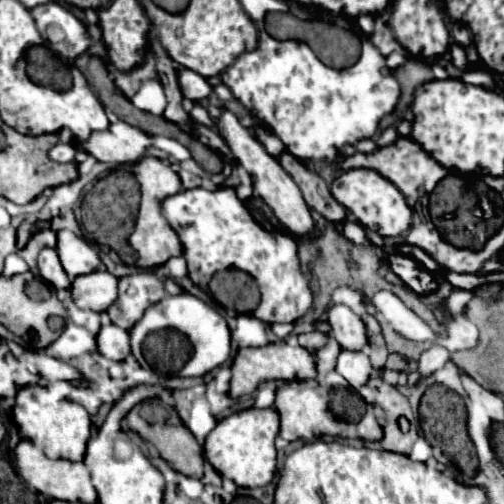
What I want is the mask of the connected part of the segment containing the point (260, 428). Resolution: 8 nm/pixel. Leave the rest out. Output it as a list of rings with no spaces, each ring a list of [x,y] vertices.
[[[273,407],[245,409],[217,423],[205,439],[205,457],[221,477],[235,481],[239,487],[265,487],[277,471],[275,437],[279,433],[279,417]]]

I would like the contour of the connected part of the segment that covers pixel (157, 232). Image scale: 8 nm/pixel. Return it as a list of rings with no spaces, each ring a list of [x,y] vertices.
[[[143,157],[135,165],[135,177],[137,177],[139,185],[141,185],[141,207],[139,207],[137,227],[135,227],[133,235],[129,237],[129,243],[139,253],[137,267],[149,269],[149,267],[163,265],[171,257],[179,257],[183,253],[183,245],[181,245],[177,233],[173,231],[173,227],[165,221],[165,217],[161,213],[163,199],[181,191],[181,179],[179,179],[179,175],[167,163],[163,163],[157,157]]]

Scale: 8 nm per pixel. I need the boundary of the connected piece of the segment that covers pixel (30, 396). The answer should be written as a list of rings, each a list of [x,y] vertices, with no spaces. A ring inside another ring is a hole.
[[[27,385],[17,391],[17,401],[13,407],[13,417],[19,425],[21,437],[37,445],[51,459],[83,461],[85,447],[91,435],[91,419],[83,405],[67,399],[51,399],[39,385]]]

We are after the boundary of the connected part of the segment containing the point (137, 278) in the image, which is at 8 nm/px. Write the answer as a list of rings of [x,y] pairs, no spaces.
[[[140,271],[119,279],[119,297],[107,309],[111,321],[121,329],[131,329],[149,309],[165,297],[165,283],[151,271]]]

